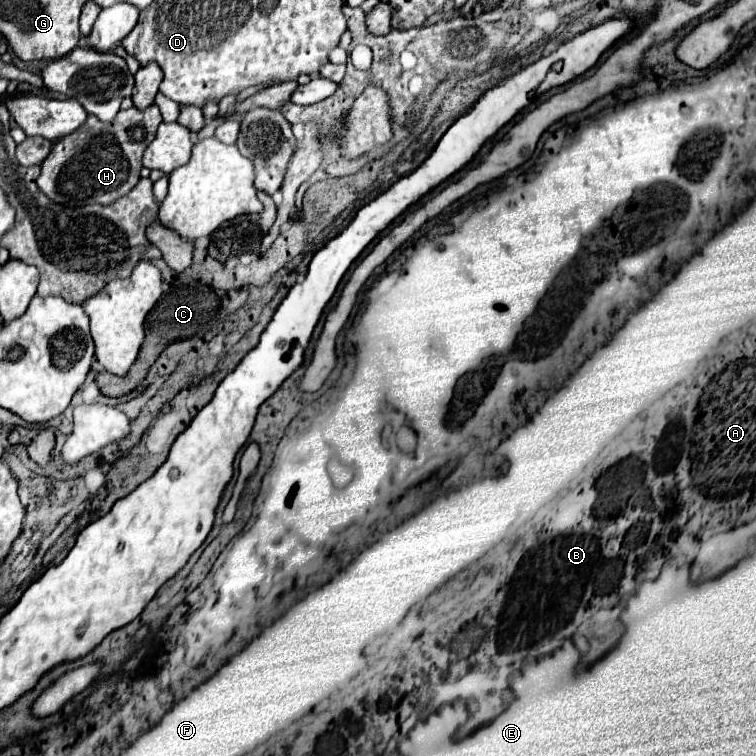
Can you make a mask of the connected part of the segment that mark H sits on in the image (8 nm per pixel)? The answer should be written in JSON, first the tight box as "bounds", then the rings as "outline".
{"bounds":[38,104,162,206],"outline":[[[156,104],[146,110],[130,108],[120,110],[112,122],[100,122],[96,116],[88,116],[80,130],[74,130],[68,138],[54,144],[50,156],[42,162],[42,174],[38,176],[38,188],[56,204],[62,206],[108,206],[128,194],[140,180],[142,154],[152,142],[162,116]]]}

